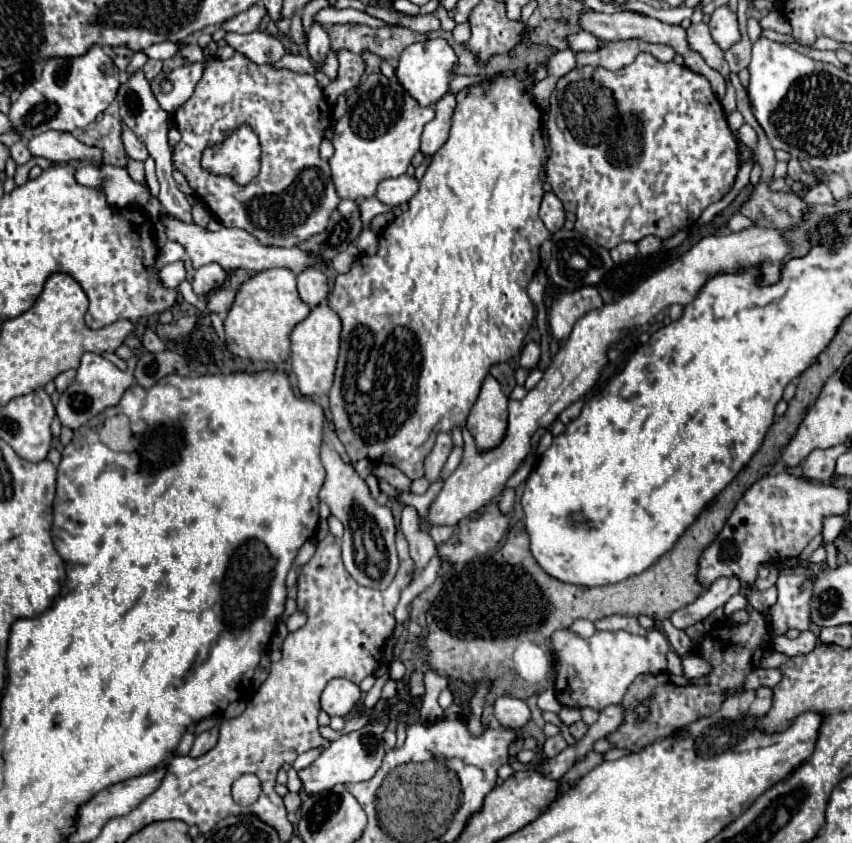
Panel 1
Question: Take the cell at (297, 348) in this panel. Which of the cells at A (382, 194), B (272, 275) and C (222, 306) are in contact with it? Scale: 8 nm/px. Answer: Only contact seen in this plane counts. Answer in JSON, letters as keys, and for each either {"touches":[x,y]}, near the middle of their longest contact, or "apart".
{"A":"apart","B":{"touches":[292,331]},"C":"apart"}

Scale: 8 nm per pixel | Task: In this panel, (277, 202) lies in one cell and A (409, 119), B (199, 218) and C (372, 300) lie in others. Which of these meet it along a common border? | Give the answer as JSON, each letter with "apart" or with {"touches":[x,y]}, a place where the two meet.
{"A":{"touches":[332,180]},"B":{"touches":[206,206]},"C":"apart"}

